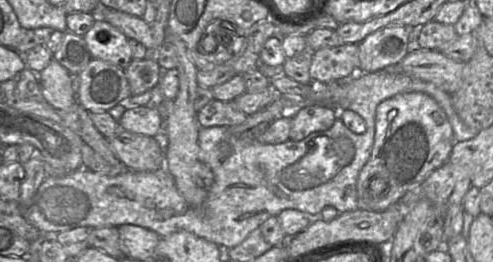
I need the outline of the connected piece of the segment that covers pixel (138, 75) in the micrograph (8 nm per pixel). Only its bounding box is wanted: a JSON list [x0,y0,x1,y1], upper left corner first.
[124,58,169,95]

